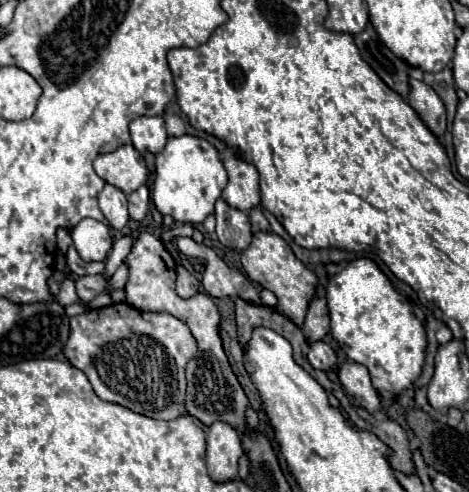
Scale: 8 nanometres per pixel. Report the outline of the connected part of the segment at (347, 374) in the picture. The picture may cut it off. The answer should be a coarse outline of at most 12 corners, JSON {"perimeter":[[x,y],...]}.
{"perimeter":[[343,361],[337,377],[367,411],[379,411],[379,395],[369,371]]}

